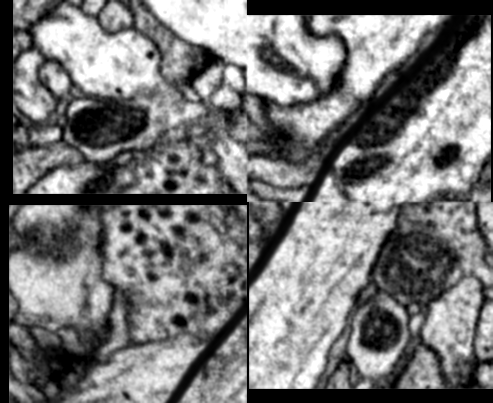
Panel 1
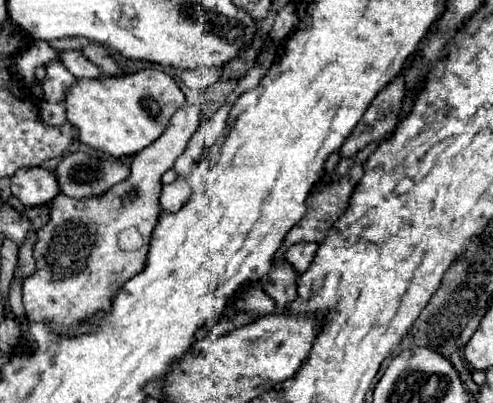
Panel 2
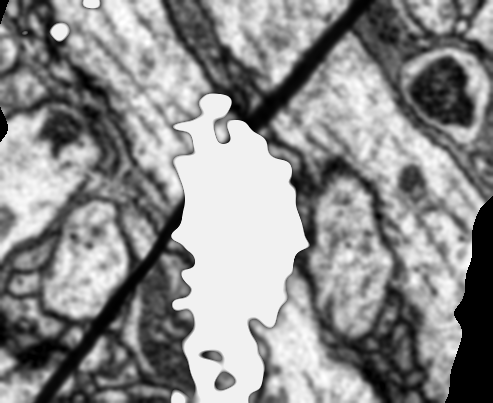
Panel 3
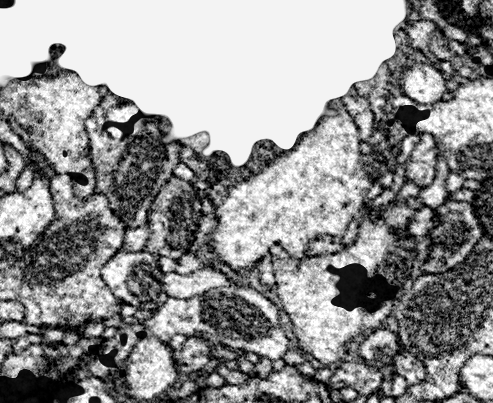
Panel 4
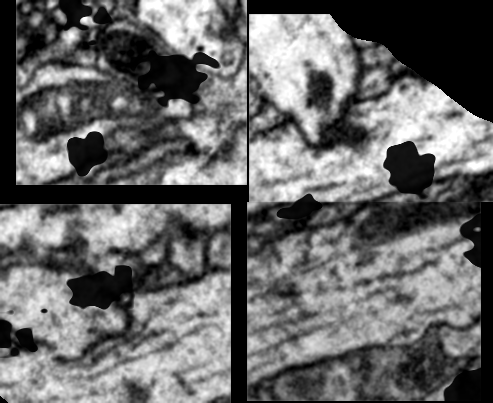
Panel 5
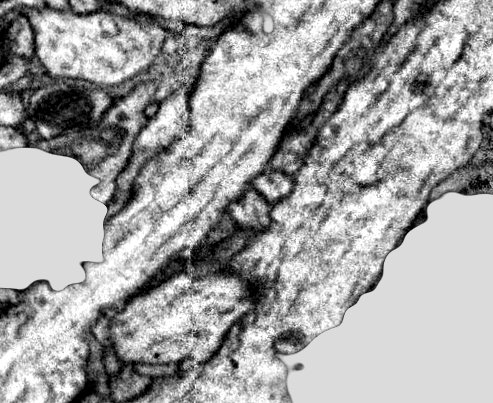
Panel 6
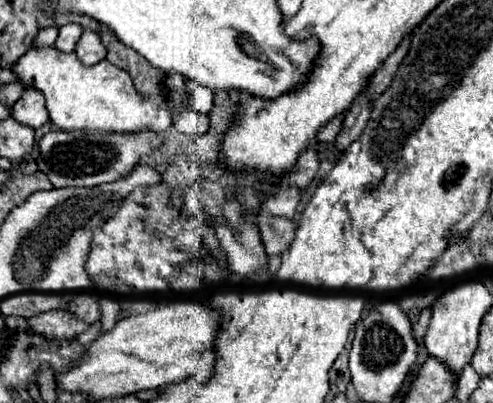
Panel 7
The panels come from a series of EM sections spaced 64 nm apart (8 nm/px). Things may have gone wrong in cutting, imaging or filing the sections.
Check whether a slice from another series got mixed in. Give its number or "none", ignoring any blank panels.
4

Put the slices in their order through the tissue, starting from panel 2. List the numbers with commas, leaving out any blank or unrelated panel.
2, 3, 6, 5, 7, 1

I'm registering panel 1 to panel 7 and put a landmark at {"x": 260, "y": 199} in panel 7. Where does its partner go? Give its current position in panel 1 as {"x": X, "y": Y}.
{"x": 276, "y": 192}

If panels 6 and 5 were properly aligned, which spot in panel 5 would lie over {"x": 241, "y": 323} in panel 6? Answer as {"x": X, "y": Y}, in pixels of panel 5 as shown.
{"x": 114, "y": 350}

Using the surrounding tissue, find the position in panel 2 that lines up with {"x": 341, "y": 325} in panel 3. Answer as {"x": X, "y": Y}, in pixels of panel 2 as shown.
{"x": 156, "y": 389}

